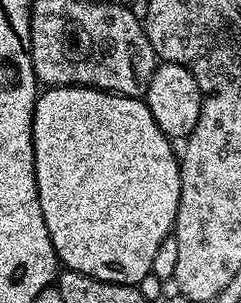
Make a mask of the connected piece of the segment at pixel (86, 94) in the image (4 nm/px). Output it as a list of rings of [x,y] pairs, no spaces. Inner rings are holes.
[[[45,87],[37,95],[32,123],[32,145],[34,146],[34,174],[38,186],[38,202],[42,206],[42,218],[46,218],[46,230],[50,234],[55,259],[64,263],[70,272],[79,272],[82,276],[98,278],[102,282],[130,284],[138,286],[142,278],[152,275],[152,263],[162,238],[173,235],[180,201],[180,161],[173,141],[154,122],[147,103],[134,96],[119,96],[113,92],[104,92],[100,88],[49,88]]]

